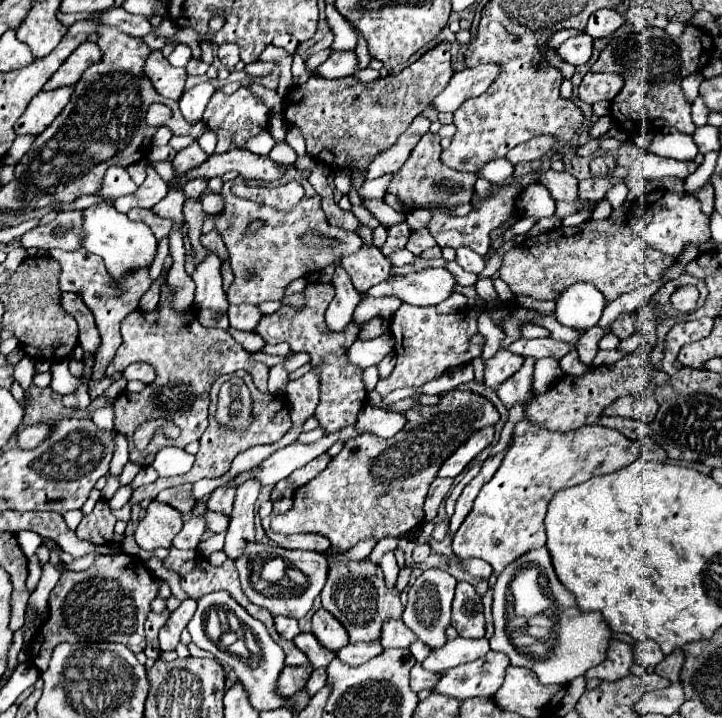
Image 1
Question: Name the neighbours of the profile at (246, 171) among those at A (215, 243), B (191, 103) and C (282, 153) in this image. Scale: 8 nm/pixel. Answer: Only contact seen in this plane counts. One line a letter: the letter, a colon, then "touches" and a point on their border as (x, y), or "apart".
A: apart
B: apart
C: touches (273, 160)

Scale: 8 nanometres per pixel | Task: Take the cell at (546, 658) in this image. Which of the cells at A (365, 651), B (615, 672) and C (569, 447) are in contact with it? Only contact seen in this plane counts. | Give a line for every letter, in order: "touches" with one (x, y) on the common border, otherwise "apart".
A: apart
B: touches (600, 662)
C: touches (520, 556)

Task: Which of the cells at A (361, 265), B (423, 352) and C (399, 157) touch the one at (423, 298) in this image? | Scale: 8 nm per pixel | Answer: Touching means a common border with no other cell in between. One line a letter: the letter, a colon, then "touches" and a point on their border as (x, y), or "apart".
A: touches (377, 283)
B: touches (418, 306)
C: apart

